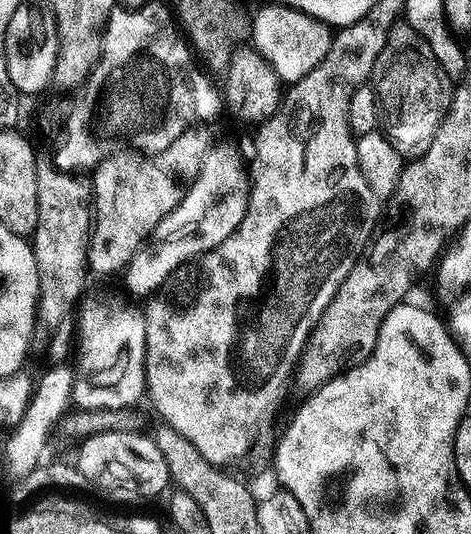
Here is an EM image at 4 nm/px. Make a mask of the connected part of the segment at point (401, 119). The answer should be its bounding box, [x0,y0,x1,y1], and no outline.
[371,19,451,159]

